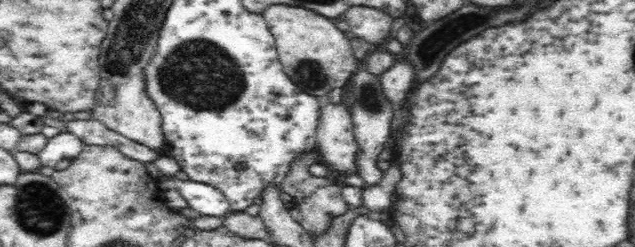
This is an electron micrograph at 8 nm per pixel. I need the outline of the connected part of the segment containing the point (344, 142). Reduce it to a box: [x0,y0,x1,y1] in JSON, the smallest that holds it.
[317,104,358,172]

